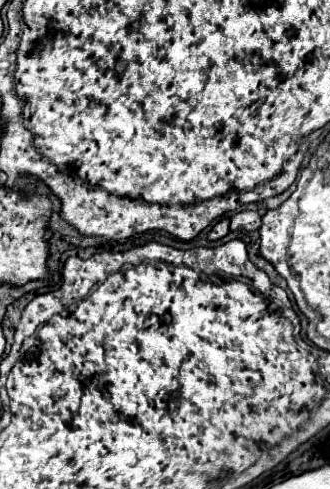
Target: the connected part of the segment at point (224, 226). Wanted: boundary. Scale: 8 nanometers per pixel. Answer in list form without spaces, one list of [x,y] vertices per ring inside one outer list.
[[[223,217],[223,219],[209,231],[207,239],[209,239],[209,241],[217,241],[217,239],[223,239],[227,233],[229,233],[229,219]]]

